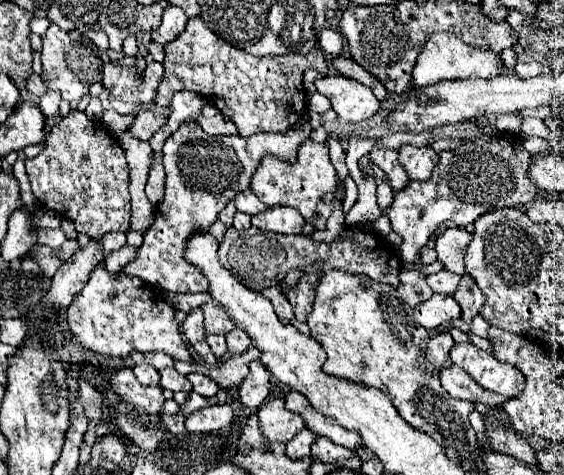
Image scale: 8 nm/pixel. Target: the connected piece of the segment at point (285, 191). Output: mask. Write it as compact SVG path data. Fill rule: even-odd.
M308 139L298 147L296 161L282 161L280 157L262 157L252 181L250 189L260 197L260 201L268 207L286 205L298 209L306 221L314 225L314 229L326 229L326 221L332 215L332 207L324 203L326 193L340 191L340 179L336 169L328 159L328 147L324 143L314 143Z

